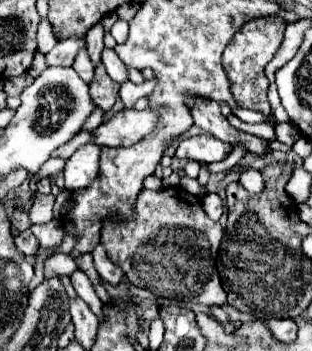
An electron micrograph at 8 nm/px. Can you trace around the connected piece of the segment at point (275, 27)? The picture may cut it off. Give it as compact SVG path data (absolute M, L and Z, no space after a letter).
M276 17L252 19L232 37L232 43L228 43L222 57L222 67L228 75L228 81L232 81L232 97L236 99L236 103L244 109L260 111L264 117L270 117L272 113L268 97L266 97L268 79L264 75L264 67L278 51L284 37L284 29L286 29L286 23Z

